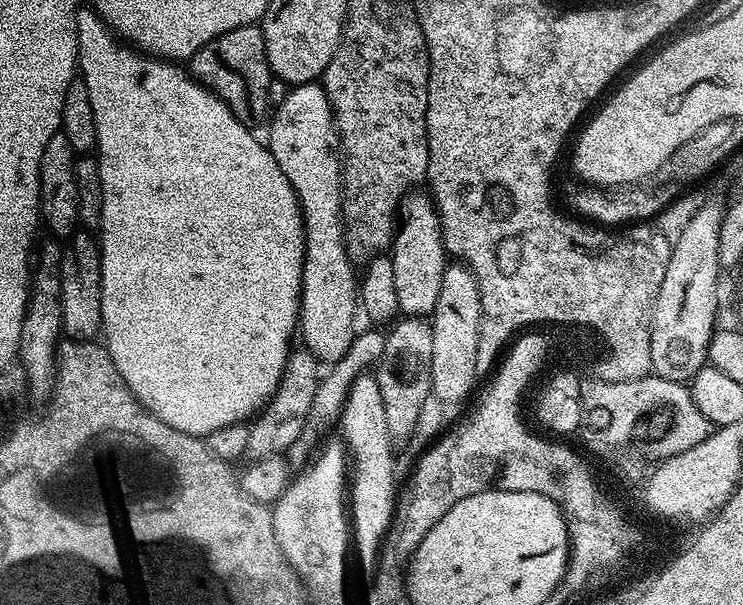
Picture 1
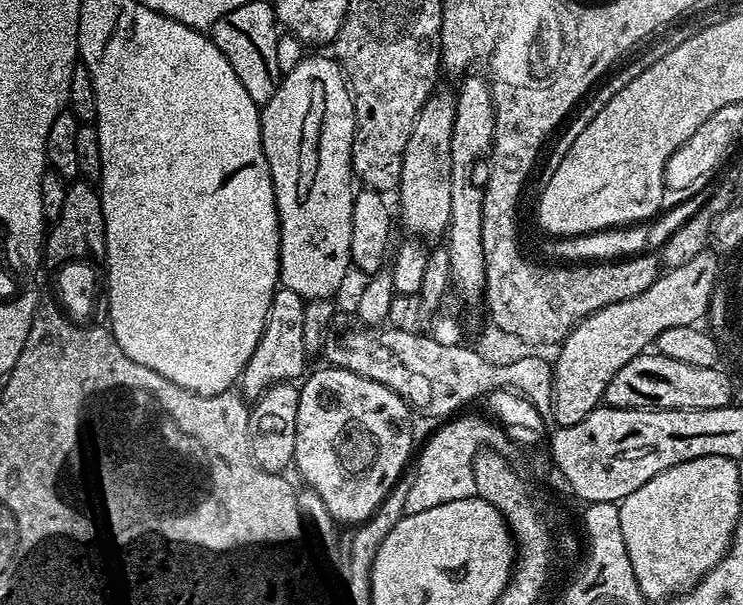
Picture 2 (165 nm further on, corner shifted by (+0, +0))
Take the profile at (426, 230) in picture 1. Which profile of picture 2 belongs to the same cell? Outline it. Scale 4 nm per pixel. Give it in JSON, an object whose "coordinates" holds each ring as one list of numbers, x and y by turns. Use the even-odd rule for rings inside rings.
{"coordinates":[[433,91,427,102,422,106,418,118,414,122,414,130,410,134,410,142,406,142,404,161,402,162,402,174,400,175,400,212,398,208,398,224,409,232,409,237,440,236,448,231,450,222,450,182,452,181,452,159,450,158,450,138,454,130,454,118,456,117,456,98,450,91]]}

